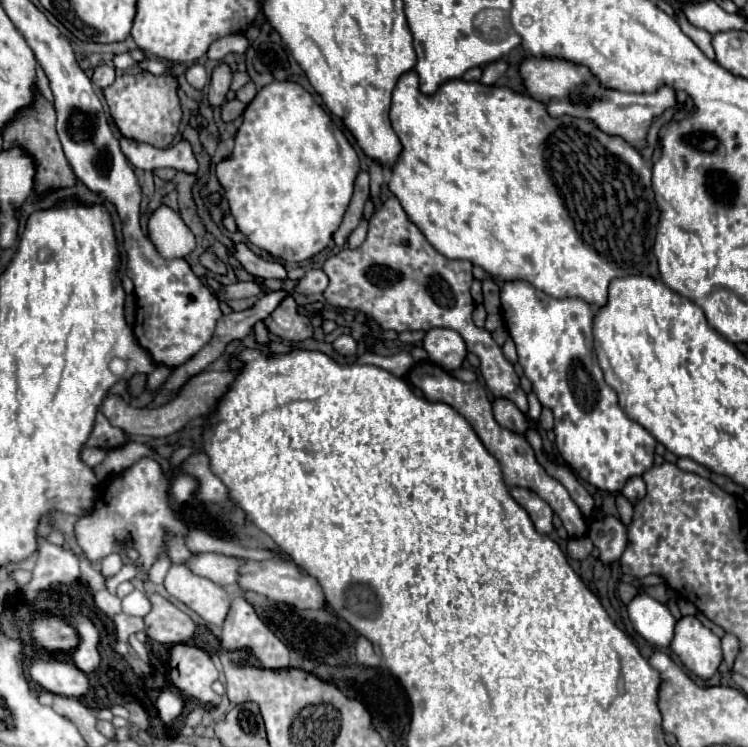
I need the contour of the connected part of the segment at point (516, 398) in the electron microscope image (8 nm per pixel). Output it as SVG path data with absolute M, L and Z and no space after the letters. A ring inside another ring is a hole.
M389 197L371 215L369 233L363 245L357 249L341 249L323 263L321 269L329 277L323 297L335 309L361 311L383 331L429 331L433 327L457 331L465 339L469 353L481 359L481 373L493 397L513 401L519 411L527 415L527 395L519 385L513 365L503 357L491 333L475 327L471 319L471 267L469 261L453 261L437 253L423 233L409 221L399 201Z

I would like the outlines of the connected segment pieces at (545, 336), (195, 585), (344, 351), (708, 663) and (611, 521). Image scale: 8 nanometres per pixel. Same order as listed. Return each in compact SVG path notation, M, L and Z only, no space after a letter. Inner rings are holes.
M505 281L501 287L501 315L511 339L515 341L519 365L533 385L533 393L543 407L553 411L557 451L575 469L575 473L593 487L609 493L619 493L629 477L643 475L653 465L655 439L623 413L617 405L615 391L603 379L591 333L595 309L583 299L553 299L527 281Z
M171 565L165 577L165 589L207 623L223 625L231 605L231 595L211 579L193 575L185 565Z
M341 335L341 337L337 337L337 339L333 341L333 347L335 347L335 351L341 353L341 355L353 355L353 353L357 351L357 343L355 343L355 339L353 339L351 335Z
M695 617L677 621L671 649L681 663L703 681L711 679L723 661L719 637Z
M613 515L597 519L589 527L589 537L591 537L593 545L599 549L601 561L607 565L617 561L621 557L621 553L625 551L625 545L627 545L625 525Z

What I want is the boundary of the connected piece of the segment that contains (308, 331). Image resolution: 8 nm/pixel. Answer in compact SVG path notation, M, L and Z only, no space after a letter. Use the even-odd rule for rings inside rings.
M285 297L281 305L265 319L265 325L271 333L289 341L303 341L313 337L311 319L297 311L297 303L293 297Z

